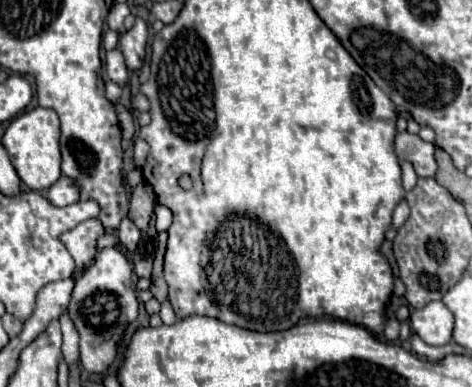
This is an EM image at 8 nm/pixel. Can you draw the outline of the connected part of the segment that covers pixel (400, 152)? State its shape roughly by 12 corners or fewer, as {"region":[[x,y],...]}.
{"region":[[401,132],[395,152],[417,176],[435,176],[435,144]]}

